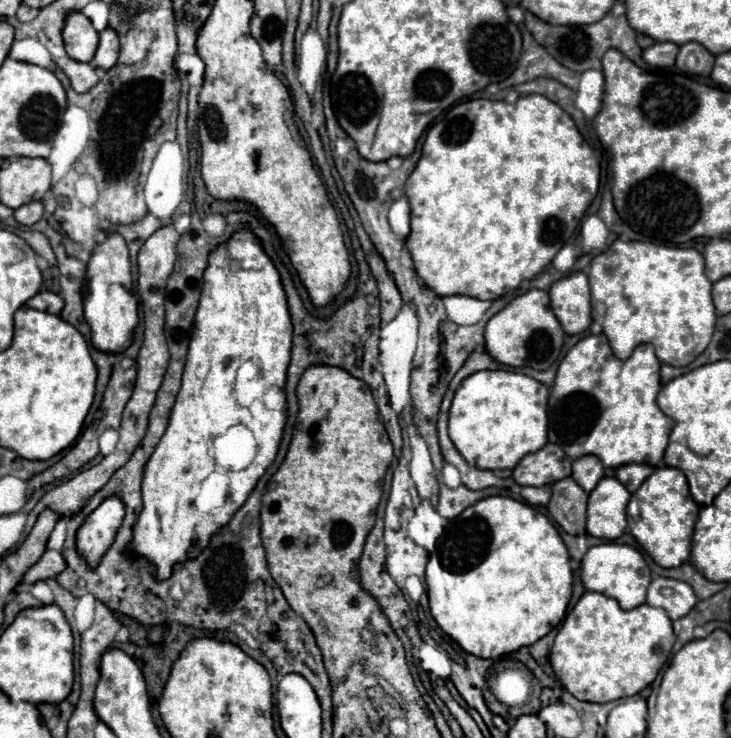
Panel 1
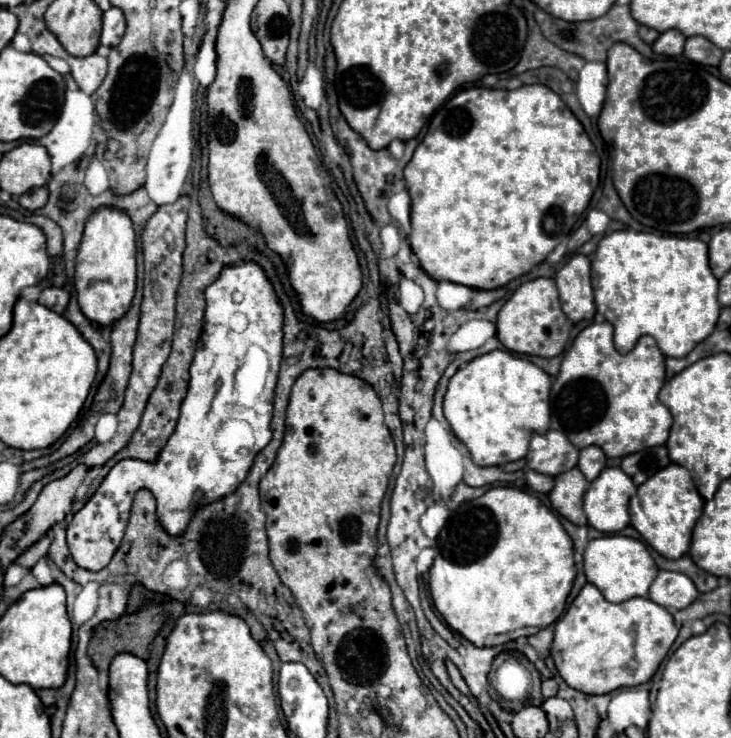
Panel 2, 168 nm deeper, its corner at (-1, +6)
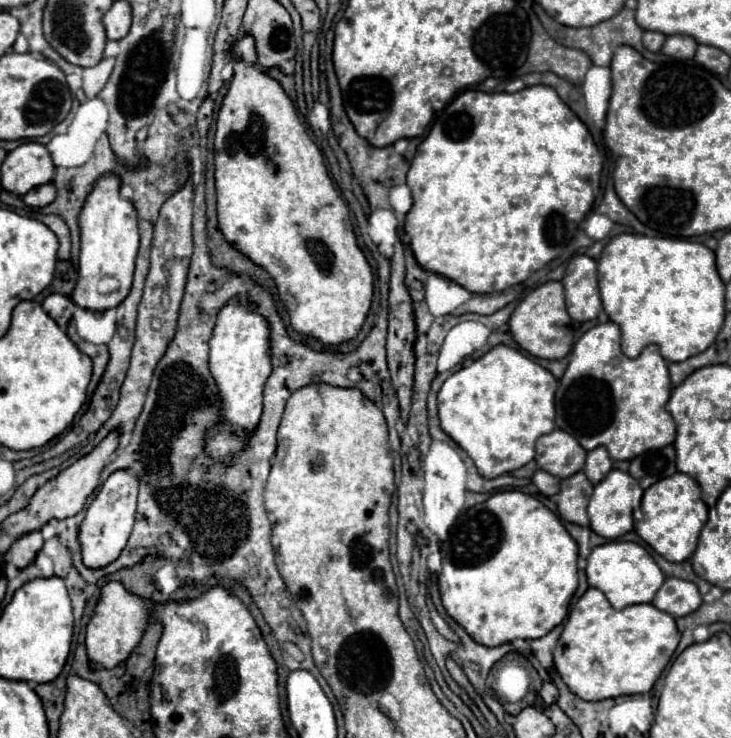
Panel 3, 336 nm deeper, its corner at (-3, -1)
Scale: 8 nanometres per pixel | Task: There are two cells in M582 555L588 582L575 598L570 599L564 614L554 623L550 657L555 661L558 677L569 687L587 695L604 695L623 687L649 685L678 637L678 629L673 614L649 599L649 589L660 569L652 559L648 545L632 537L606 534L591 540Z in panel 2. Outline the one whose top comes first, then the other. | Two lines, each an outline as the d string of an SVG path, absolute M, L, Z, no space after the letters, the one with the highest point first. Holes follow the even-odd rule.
M606 534L591 540L582 555L585 578L599 588L610 603L621 603L633 597L647 597L651 584L660 571L645 542L620 534Z
M589 582L570 599L564 614L554 624L550 657L555 661L558 677L587 695L649 685L678 637L673 614L651 601L649 596L610 603L599 588Z

